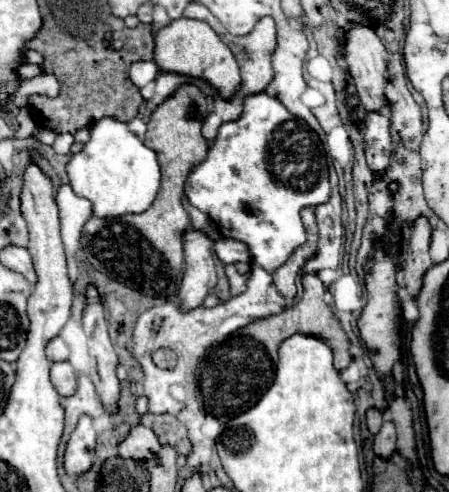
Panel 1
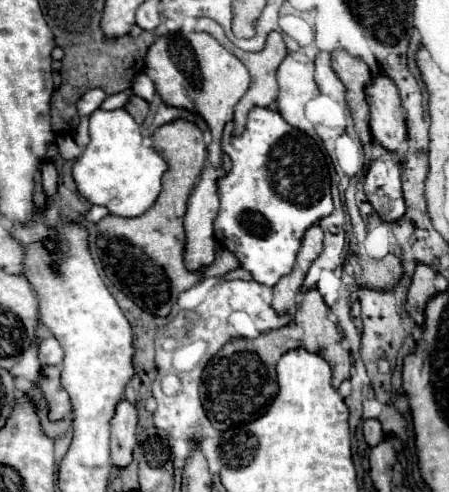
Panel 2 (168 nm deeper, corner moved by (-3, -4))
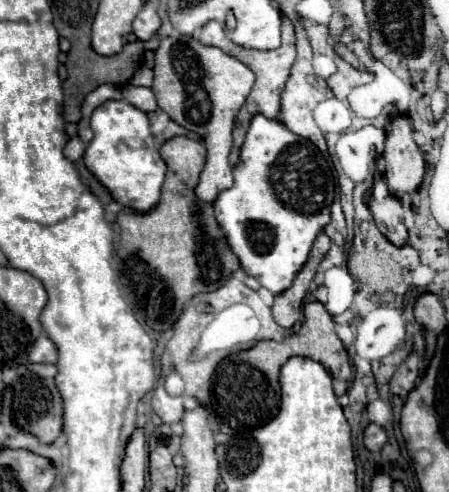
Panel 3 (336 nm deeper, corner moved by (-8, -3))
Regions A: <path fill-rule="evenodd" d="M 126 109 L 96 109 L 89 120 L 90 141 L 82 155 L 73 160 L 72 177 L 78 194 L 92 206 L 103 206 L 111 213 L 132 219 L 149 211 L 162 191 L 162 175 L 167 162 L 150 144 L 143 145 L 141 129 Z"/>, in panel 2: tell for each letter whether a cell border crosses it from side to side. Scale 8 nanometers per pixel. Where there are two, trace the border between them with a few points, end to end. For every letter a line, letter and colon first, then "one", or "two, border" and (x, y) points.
A: one

